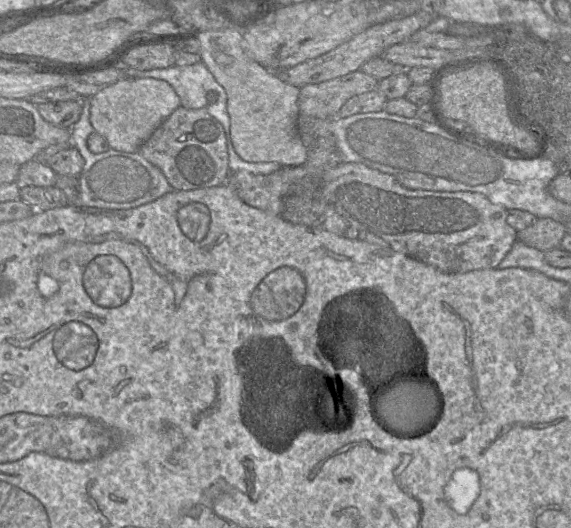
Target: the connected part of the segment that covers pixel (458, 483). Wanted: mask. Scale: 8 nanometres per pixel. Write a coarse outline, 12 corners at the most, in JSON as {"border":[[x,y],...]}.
{"border":[[470,468],[455,470],[443,488],[443,499],[455,512],[467,512],[477,499],[471,493]]}

